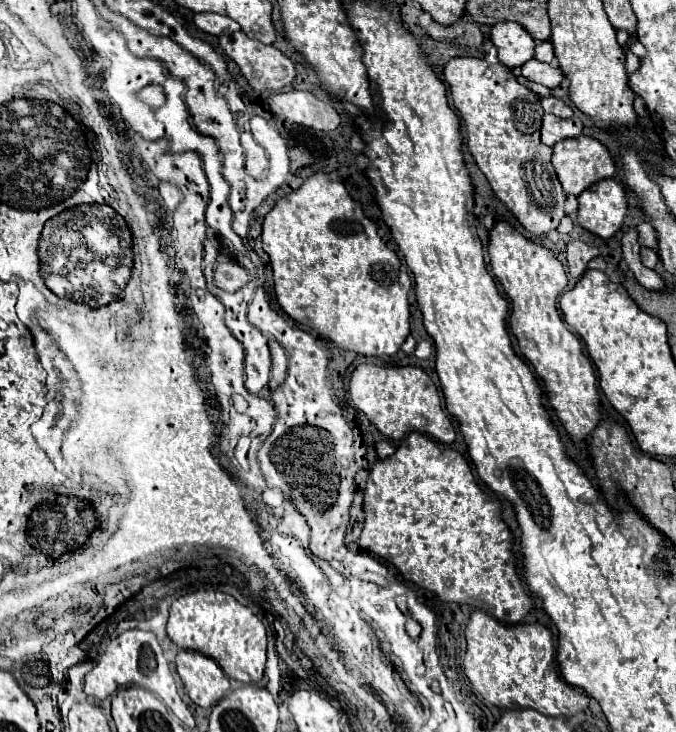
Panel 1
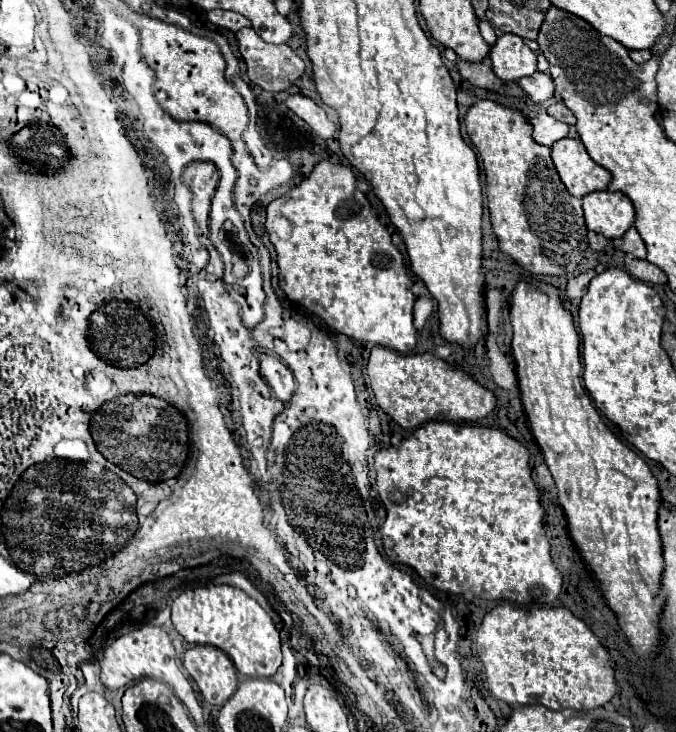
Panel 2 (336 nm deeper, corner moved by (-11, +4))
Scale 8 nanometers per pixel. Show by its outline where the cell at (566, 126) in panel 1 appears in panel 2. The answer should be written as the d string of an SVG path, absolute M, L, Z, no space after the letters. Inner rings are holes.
M540 111L536 119L532 119L532 125L534 125L534 141L540 145L552 147L552 143L556 143L558 139L568 137L568 125L550 117L546 111Z

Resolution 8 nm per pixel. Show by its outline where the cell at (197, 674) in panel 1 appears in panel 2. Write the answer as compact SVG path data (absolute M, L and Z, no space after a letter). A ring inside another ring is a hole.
M196 645L186 651L184 667L210 705L224 705L238 689L238 671L230 657L212 647Z

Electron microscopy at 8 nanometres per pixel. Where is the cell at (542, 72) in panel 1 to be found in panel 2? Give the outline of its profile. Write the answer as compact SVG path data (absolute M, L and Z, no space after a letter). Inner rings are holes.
M536 71L534 75L520 79L520 85L534 103L544 103L554 95L554 81L548 73L542 71Z

